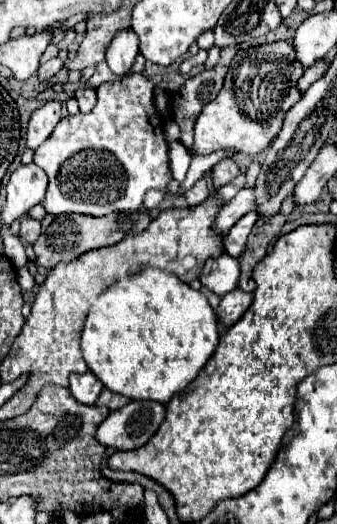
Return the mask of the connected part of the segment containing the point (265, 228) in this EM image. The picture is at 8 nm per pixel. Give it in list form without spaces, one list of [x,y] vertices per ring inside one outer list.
[[[291,196],[287,198],[287,202],[283,202],[281,206],[281,212],[271,218],[271,222],[257,222],[247,238],[247,244],[245,244],[245,254],[241,254],[237,260],[241,264],[241,276],[239,276],[239,284],[237,288],[239,290],[247,290],[247,292],[253,292],[255,290],[255,282],[251,278],[253,274],[253,268],[267,256],[269,252],[269,244],[273,244],[279,236],[279,230],[281,226],[285,224],[287,216],[293,212],[293,202],[291,202]]]

